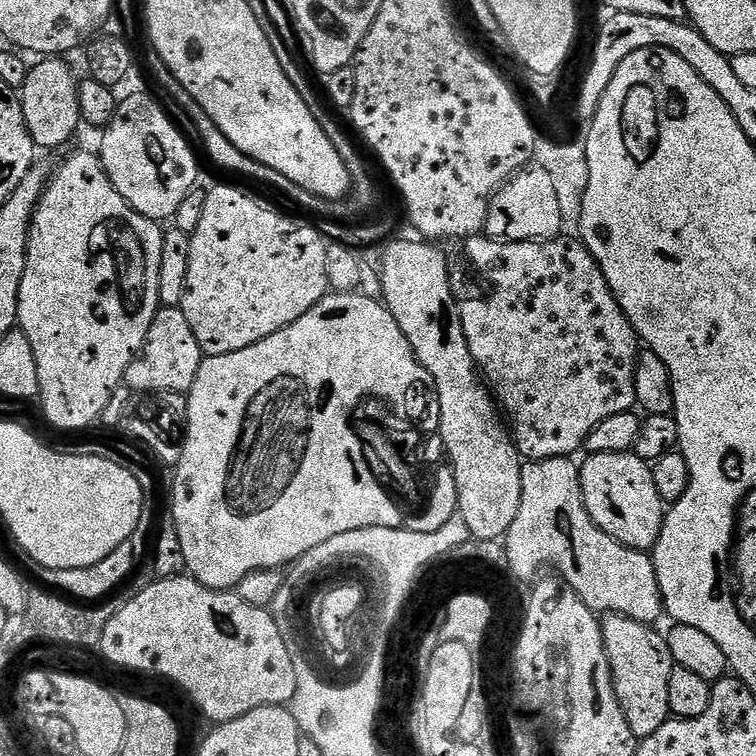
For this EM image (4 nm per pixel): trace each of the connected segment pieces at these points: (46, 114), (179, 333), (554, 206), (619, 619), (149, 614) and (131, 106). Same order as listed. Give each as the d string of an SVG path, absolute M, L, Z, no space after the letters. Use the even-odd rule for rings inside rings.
M44 58L40 64L32 64L28 70L27 85L19 89L20 105L22 114L26 118L26 130L30 130L30 138L35 142L37 149L60 148L76 132L76 127L81 127L82 121L79 108L79 88L78 77L72 73L72 68L64 58Z
M162 306L154 322L150 322L150 334L146 334L139 356L126 370L124 384L136 394L187 394L194 386L194 378L198 378L198 366L204 357L186 314L179 307Z
M529 166L517 172L488 201L488 221L484 224L484 232L491 239L510 244L527 240L555 240L564 231L561 207L558 206L553 180L546 174L546 170L539 166ZM508 220L513 220L516 228L512 228Z
M615 614L605 615L602 627L604 650L610 658L614 690L626 714L626 722L630 722L630 730L634 730L637 738L654 734L654 730L662 730L662 726L672 716L669 687L674 665L667 639L661 633L659 636L653 625Z
M187 574L168 579L157 578L150 586L140 588L137 593L136 597L133 595L128 599L126 606L122 606L122 610L118 610L118 614L114 614L114 618L110 618L110 626L106 626L100 639L99 651L104 652L105 658L110 663L117 664L120 668L133 668L136 672L157 672L158 675L173 680L182 691L188 692L189 698L200 707L201 714L206 719L212 720L213 725L225 724L242 714L250 714L250 710L258 710L262 706L274 706L275 704L288 706L292 703L296 686L294 665L291 662L286 644L283 642L278 622L268 608L252 606L249 602L244 601L236 590L221 590L202 586Z
M136 92L117 103L112 120L99 134L100 165L114 190L118 190L138 214L157 222L171 221L186 194L197 187L200 168L187 138L172 125L163 106L154 97Z

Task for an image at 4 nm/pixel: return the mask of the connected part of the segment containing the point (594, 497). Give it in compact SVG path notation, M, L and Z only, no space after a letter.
M635 451L618 454L591 454L587 459L588 461L580 464L580 489L592 521L625 548L637 548L639 552L648 552L655 548L662 534L666 505L658 494L658 486L654 486L651 463L638 458Z

